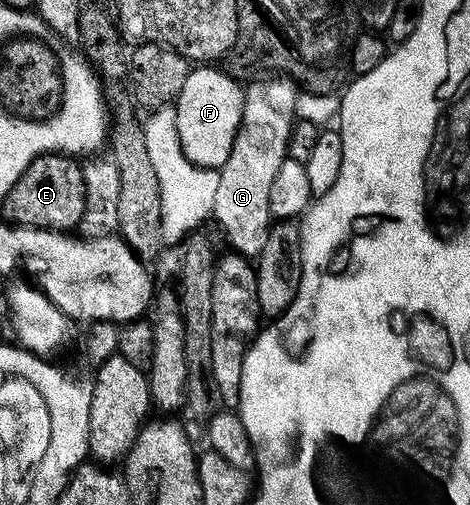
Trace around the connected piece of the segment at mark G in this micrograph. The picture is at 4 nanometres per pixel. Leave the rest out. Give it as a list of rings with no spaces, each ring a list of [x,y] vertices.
[[[286,76],[270,77],[274,78],[262,78],[245,87],[242,123],[232,144],[232,156],[228,156],[221,168],[220,188],[216,190],[213,217],[218,218],[224,229],[230,230],[233,249],[243,256],[261,255],[272,237],[268,192],[276,172],[280,172],[280,164],[288,156],[286,149],[298,108],[299,91],[295,83]]]

